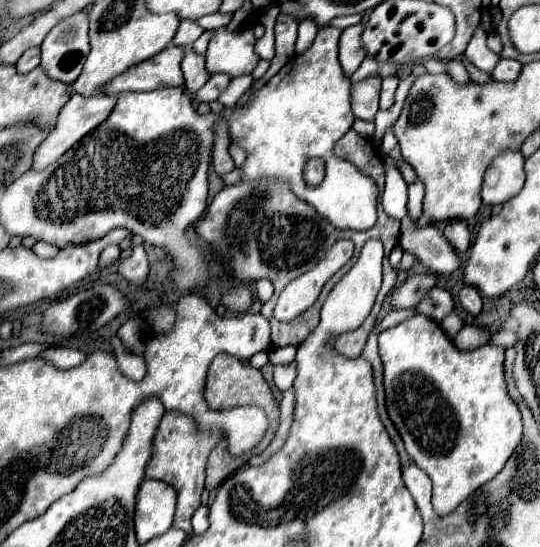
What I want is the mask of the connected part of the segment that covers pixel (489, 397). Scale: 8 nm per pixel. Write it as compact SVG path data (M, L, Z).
M422 314L382 331L378 345L384 363L388 415L402 435L410 459L432 479L434 511L444 517L452 513L470 493L496 477L522 439L520 411L510 399L504 381L504 347L484 345L474 351L460 351L456 349L452 337L448 337L436 321Z

